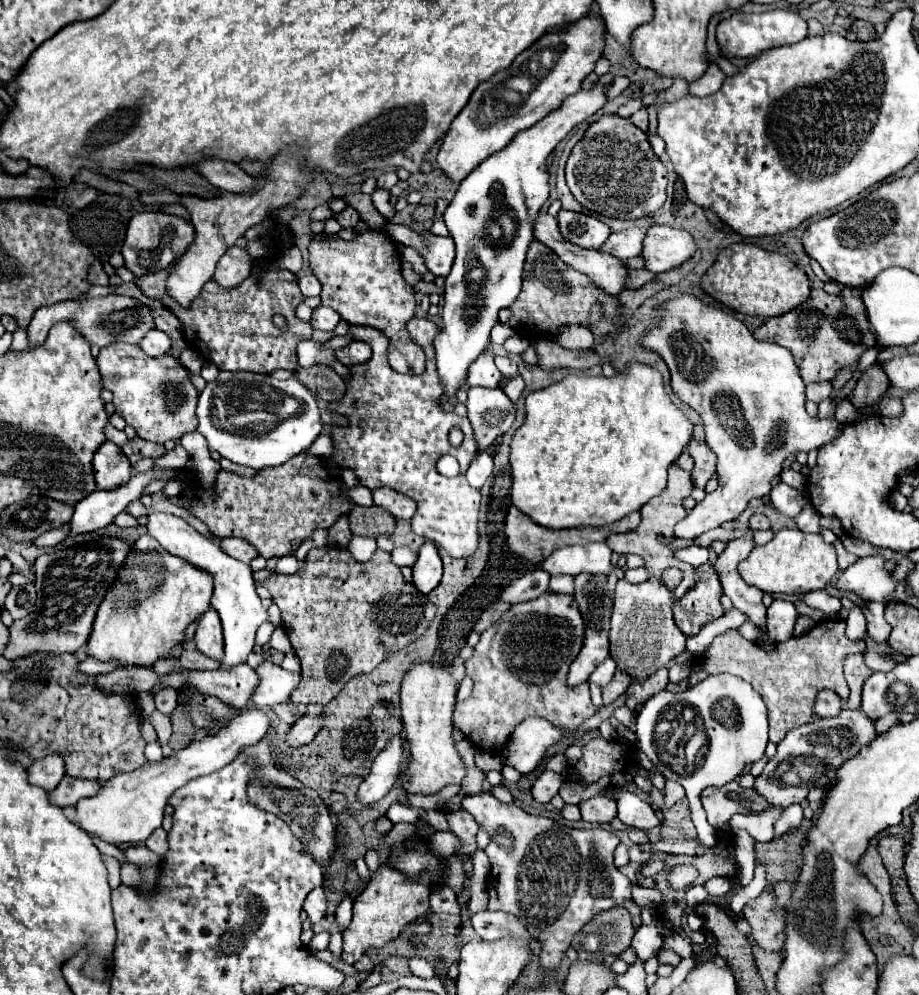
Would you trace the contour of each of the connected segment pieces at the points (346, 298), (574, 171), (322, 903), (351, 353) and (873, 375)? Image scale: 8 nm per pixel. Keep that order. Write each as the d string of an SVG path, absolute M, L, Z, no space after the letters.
M365 230L353 240L327 240L309 244L313 274L321 282L321 300L343 320L355 326L381 328L389 340L389 364L401 374L421 374L425 370L423 350L405 334L405 324L413 318L415 296L401 276L401 256L397 242L385 232Z
M605 114L587 128L585 136L569 154L565 176L571 194L587 210L603 216L621 220L651 216L665 202L665 166L653 154L647 134L629 118L621 118L617 114Z
M315 888L307 894L303 910L309 914L309 920L315 924L319 920L325 918L325 910L327 910L327 900L325 900L325 892L323 888Z
M353 340L347 348L337 350L337 360L345 366L365 364L369 358L371 358L371 348L361 340Z
M873 364L867 368L867 372L857 380L857 386L851 392L851 404L857 410L875 406L877 400L887 392L889 388L889 378L887 374L879 368L879 364Z

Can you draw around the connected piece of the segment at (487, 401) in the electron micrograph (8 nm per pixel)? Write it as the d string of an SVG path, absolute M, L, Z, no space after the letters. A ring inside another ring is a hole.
M469 388L467 418L475 432L479 450L487 450L513 424L515 406L501 388Z

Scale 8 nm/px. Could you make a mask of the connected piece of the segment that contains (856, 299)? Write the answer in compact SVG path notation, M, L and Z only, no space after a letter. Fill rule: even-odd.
M843 286L839 296L831 296L825 290L811 290L807 302L787 314L769 318L769 322L765 320L753 336L791 350L805 384L833 380L837 370L851 366L869 346L875 346L875 334L869 330L861 290L849 286Z

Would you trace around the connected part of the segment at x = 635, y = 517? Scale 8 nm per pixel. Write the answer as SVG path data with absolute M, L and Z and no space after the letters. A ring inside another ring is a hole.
M511 506L509 514L507 514L507 522L505 522L505 534L507 534L507 544L509 544L511 552L523 556L529 562L543 562L549 556L549 552L553 552L553 550L557 550L561 546L601 542L613 532L631 532L631 530L635 530L639 526L639 522L641 522L641 514L639 512L631 512L625 518L621 518L621 520L609 524L609 526L601 526L601 528L583 526L583 528L569 528L569 530L551 530L551 528L543 528L543 526L535 524L527 514L523 514L519 508Z

